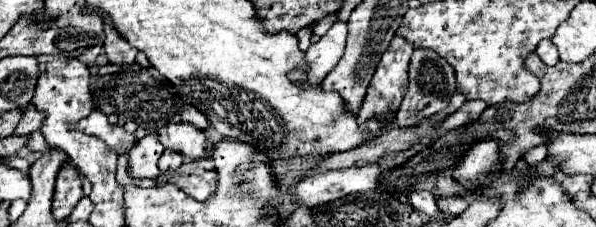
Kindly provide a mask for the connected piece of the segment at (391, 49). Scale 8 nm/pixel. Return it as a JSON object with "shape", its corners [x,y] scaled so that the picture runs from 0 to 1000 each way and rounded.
{"shape":[[[663,150],[656,194],[649,203],[649,229],[643,229],[639,247],[639,273],[626,326],[626,352],[616,388],[616,423],[599,493],[599,537],[609,546],[612,529],[626,520],[626,511],[636,511],[643,529],[649,529],[649,511],[659,511],[659,493],[666,493],[676,423],[680,423],[680,396],[683,396],[683,300],[686,300],[686,256],[693,238],[693,211],[690,194],[683,194],[683,176],[676,176],[676,159]]]}

